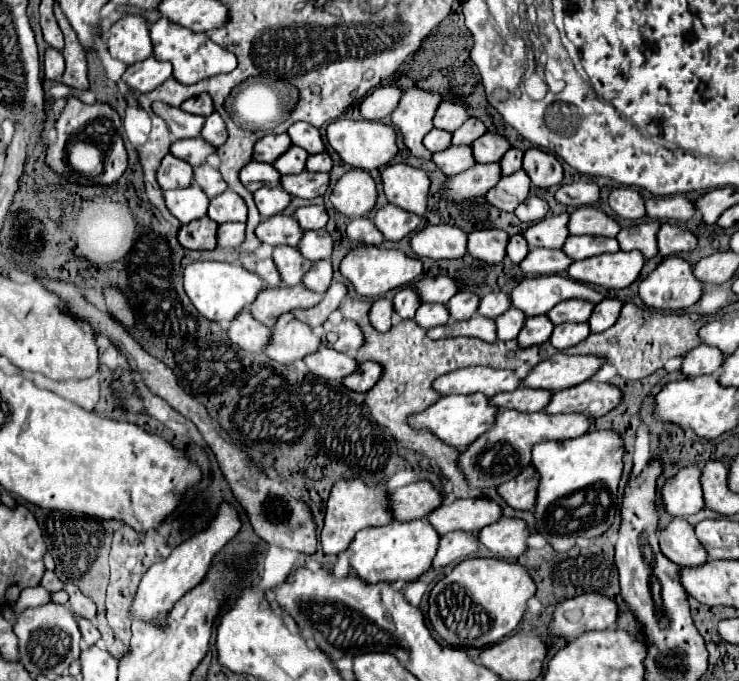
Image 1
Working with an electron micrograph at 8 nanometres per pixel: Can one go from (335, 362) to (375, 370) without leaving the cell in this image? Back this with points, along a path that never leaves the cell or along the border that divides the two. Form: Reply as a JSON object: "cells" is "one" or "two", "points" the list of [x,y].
{"cells":"two","points":[[343,383],[345,377],[348,377],[350,374],[354,373],[354,370],[357,370],[357,367],[360,365],[360,362]]}

